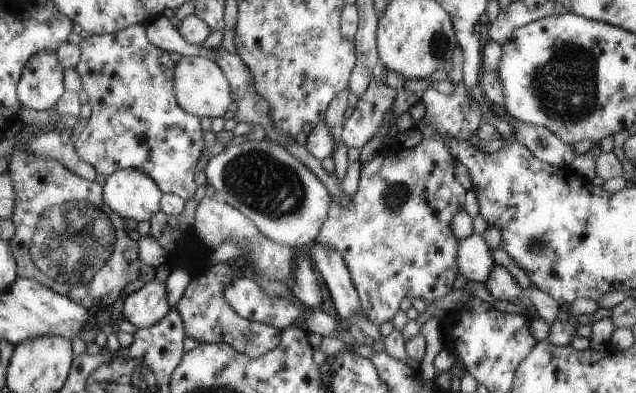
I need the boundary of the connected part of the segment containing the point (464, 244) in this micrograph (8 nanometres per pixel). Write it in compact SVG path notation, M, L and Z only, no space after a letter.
M470 234L457 241L457 273L466 281L485 282L495 264L491 249L479 234Z

